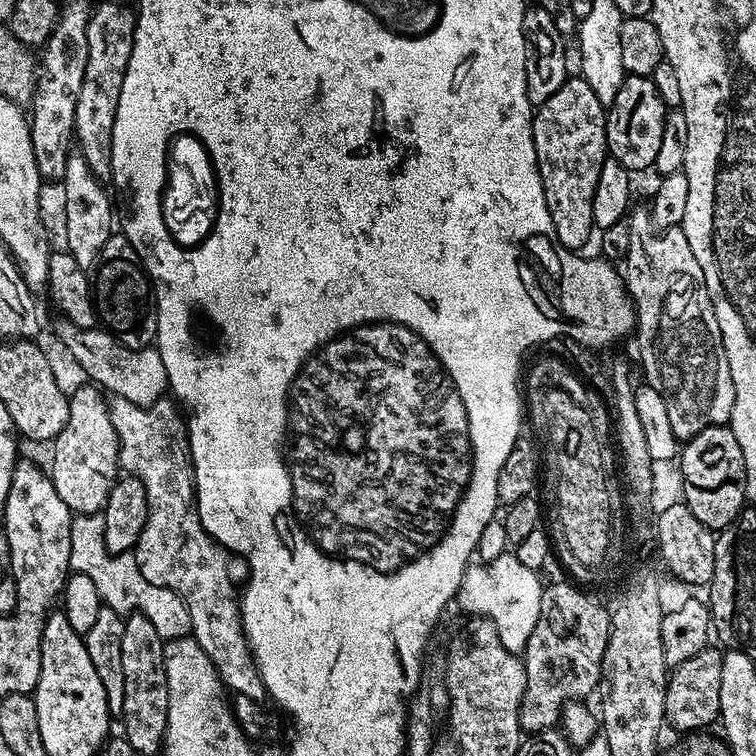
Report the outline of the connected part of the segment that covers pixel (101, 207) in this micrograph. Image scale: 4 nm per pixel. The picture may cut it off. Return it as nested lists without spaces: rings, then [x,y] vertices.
[[[73,154],[66,162],[62,187],[64,187],[64,240],[68,243],[65,244],[66,251],[72,255],[74,262],[78,262],[78,266],[86,270],[95,269],[102,254],[102,246],[106,246],[107,240],[114,233],[109,189],[101,180],[94,178],[90,166],[86,166],[86,162],[79,154]]]

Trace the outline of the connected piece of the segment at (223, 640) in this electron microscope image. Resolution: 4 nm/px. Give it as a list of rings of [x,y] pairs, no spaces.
[[[121,396],[108,400],[110,422],[114,422],[120,443],[120,467],[127,475],[136,476],[146,490],[148,517],[134,549],[138,570],[146,582],[174,590],[182,598],[190,614],[190,635],[214,662],[225,689],[237,696],[260,698],[265,695],[264,683],[244,636],[238,584],[236,588],[236,580],[247,581],[248,564],[212,540],[198,518],[188,430],[179,411],[168,398],[146,408]]]

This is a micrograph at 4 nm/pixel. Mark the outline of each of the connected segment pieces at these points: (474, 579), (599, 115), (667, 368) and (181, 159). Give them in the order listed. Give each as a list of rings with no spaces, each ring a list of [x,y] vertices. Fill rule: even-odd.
[[[514,554],[496,556],[489,564],[476,562],[468,567],[462,578],[458,604],[461,604],[472,616],[490,618],[490,622],[494,622],[494,626],[498,626],[498,638],[502,638],[502,646],[506,646],[506,650],[520,654],[523,653],[526,642],[530,642],[530,634],[534,634],[534,626],[538,623],[538,614],[542,610],[542,594],[545,585],[540,584],[540,578],[537,572],[522,566],[522,562],[518,562],[518,558]]]
[[[579,74],[573,75],[565,84],[558,86],[558,90],[554,90],[554,94],[550,94],[544,104],[535,109],[532,137],[542,178],[542,190],[546,194],[546,206],[554,222],[554,234],[562,247],[580,250],[591,238],[592,232],[594,236],[594,190],[598,187],[598,174],[602,174],[608,151],[606,105],[598,102],[594,90],[590,90],[590,82],[586,82]]]
[[[633,207],[627,221],[630,226],[630,250],[626,257],[626,292],[634,301],[636,310],[634,340],[640,343],[640,364],[648,379],[645,380],[647,387],[658,390],[658,394],[662,394],[662,402],[666,402],[670,426],[677,441],[687,442],[711,424],[727,425],[732,419],[734,382],[730,378],[718,318],[714,318],[714,306],[702,266],[698,266],[698,258],[694,258],[694,250],[690,250],[690,242],[686,242],[683,227],[657,228],[647,207]]]
[[[184,142],[173,143],[168,153],[168,183],[164,186],[164,209],[160,211],[160,221],[171,236],[183,240],[184,235],[183,243],[197,248],[208,244],[212,228],[220,224],[220,216],[224,216],[220,208],[224,200],[224,184],[218,183],[220,171],[214,170],[212,151],[206,150],[206,146],[199,142],[180,143]]]

